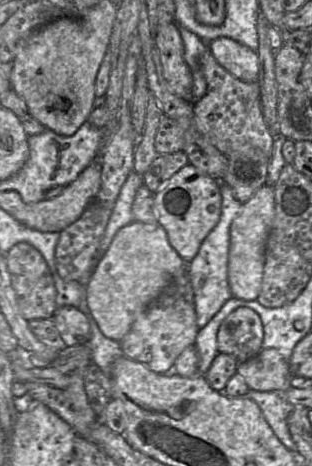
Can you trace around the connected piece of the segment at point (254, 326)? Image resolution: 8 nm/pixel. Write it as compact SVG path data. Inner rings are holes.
M249 307L234 310L220 325L218 352L234 357L238 363L255 357L263 349L264 327L257 312Z

